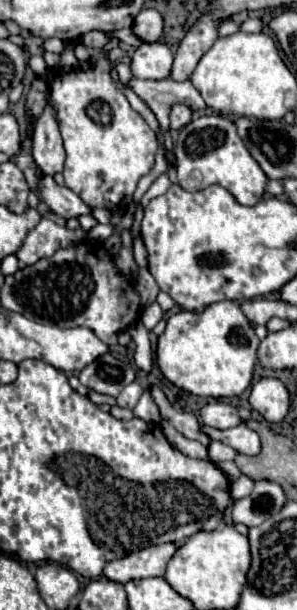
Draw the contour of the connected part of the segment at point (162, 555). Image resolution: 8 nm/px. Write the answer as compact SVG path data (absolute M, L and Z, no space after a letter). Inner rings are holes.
M157 544L149 546L145 550L127 554L125 558L113 560L105 566L103 576L113 582L129 582L129 580L139 580L139 578L153 578L153 576L163 576L165 566L169 558L175 552L175 544Z

